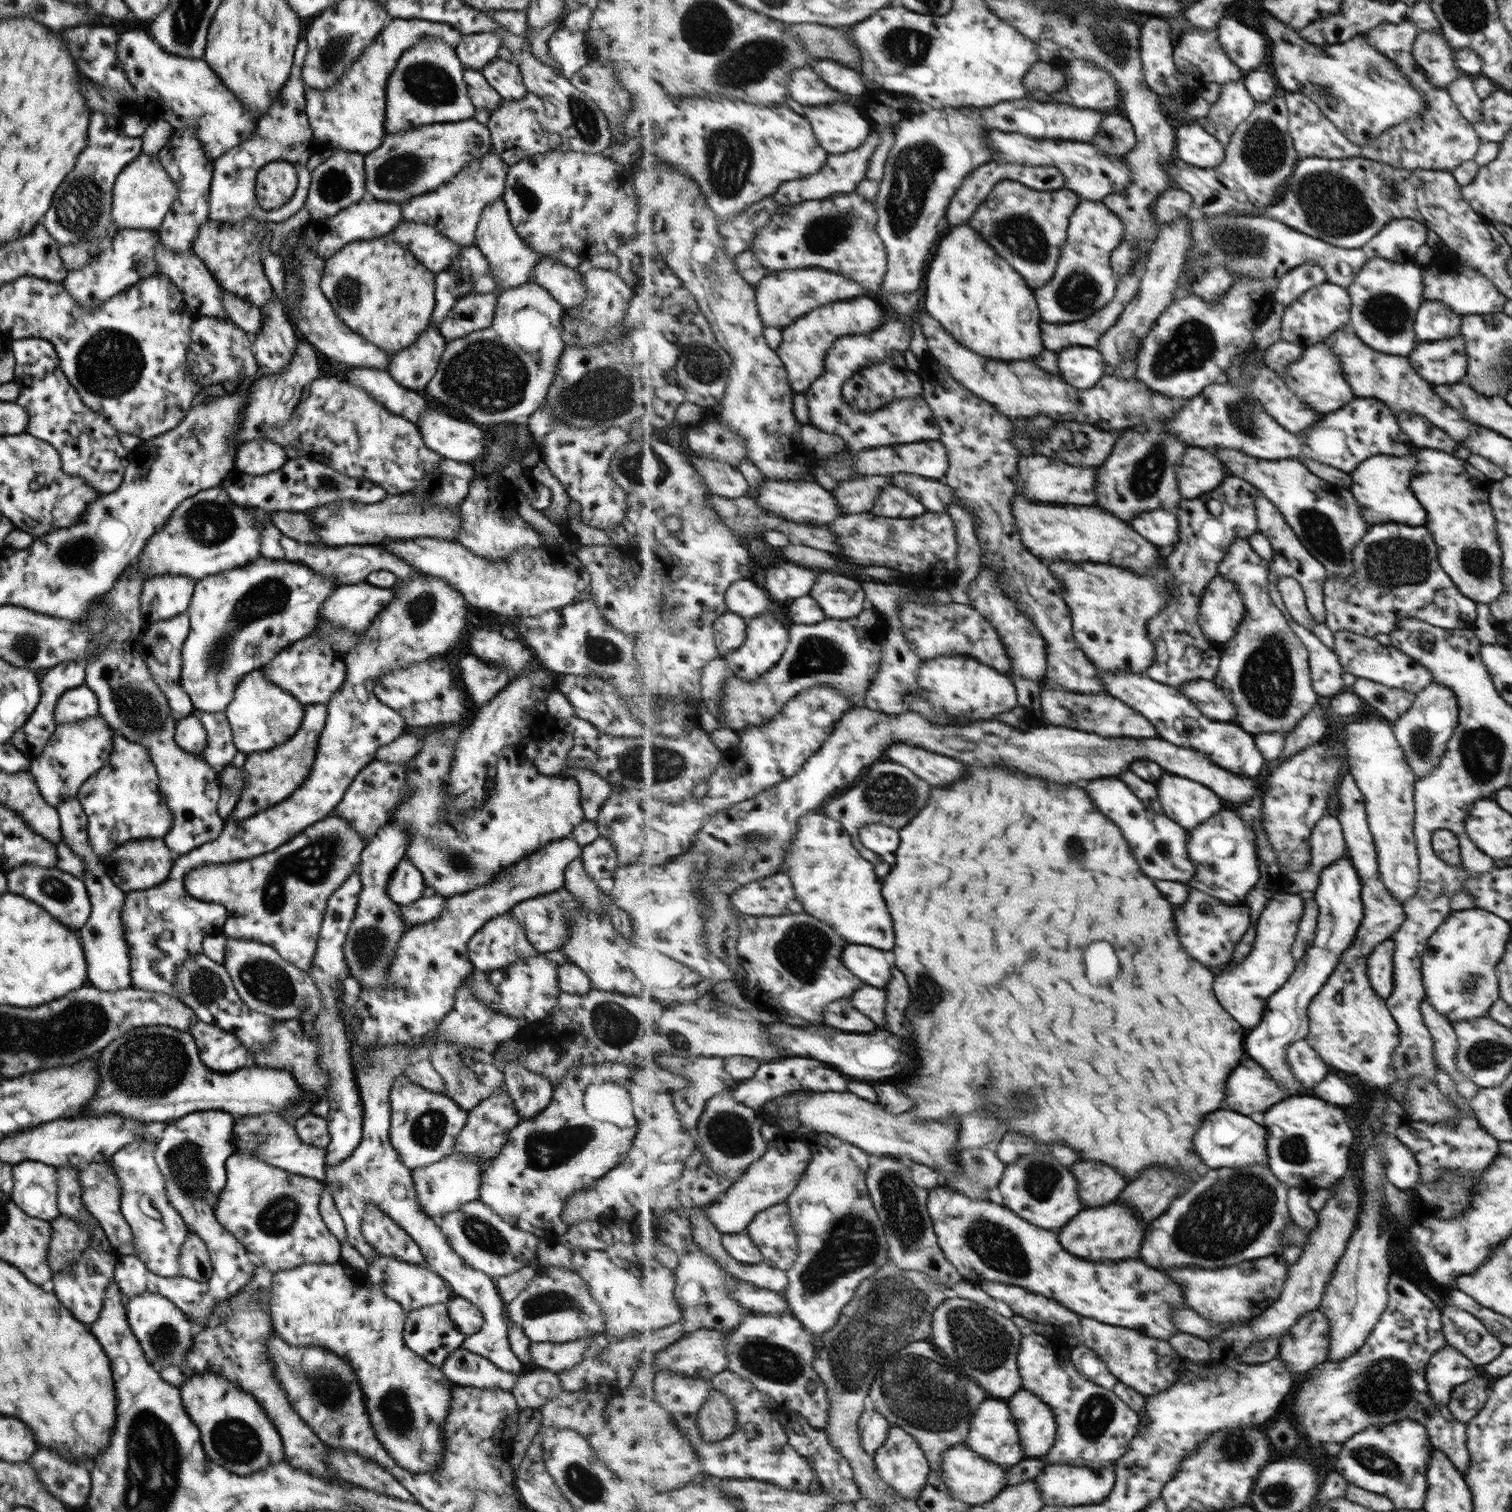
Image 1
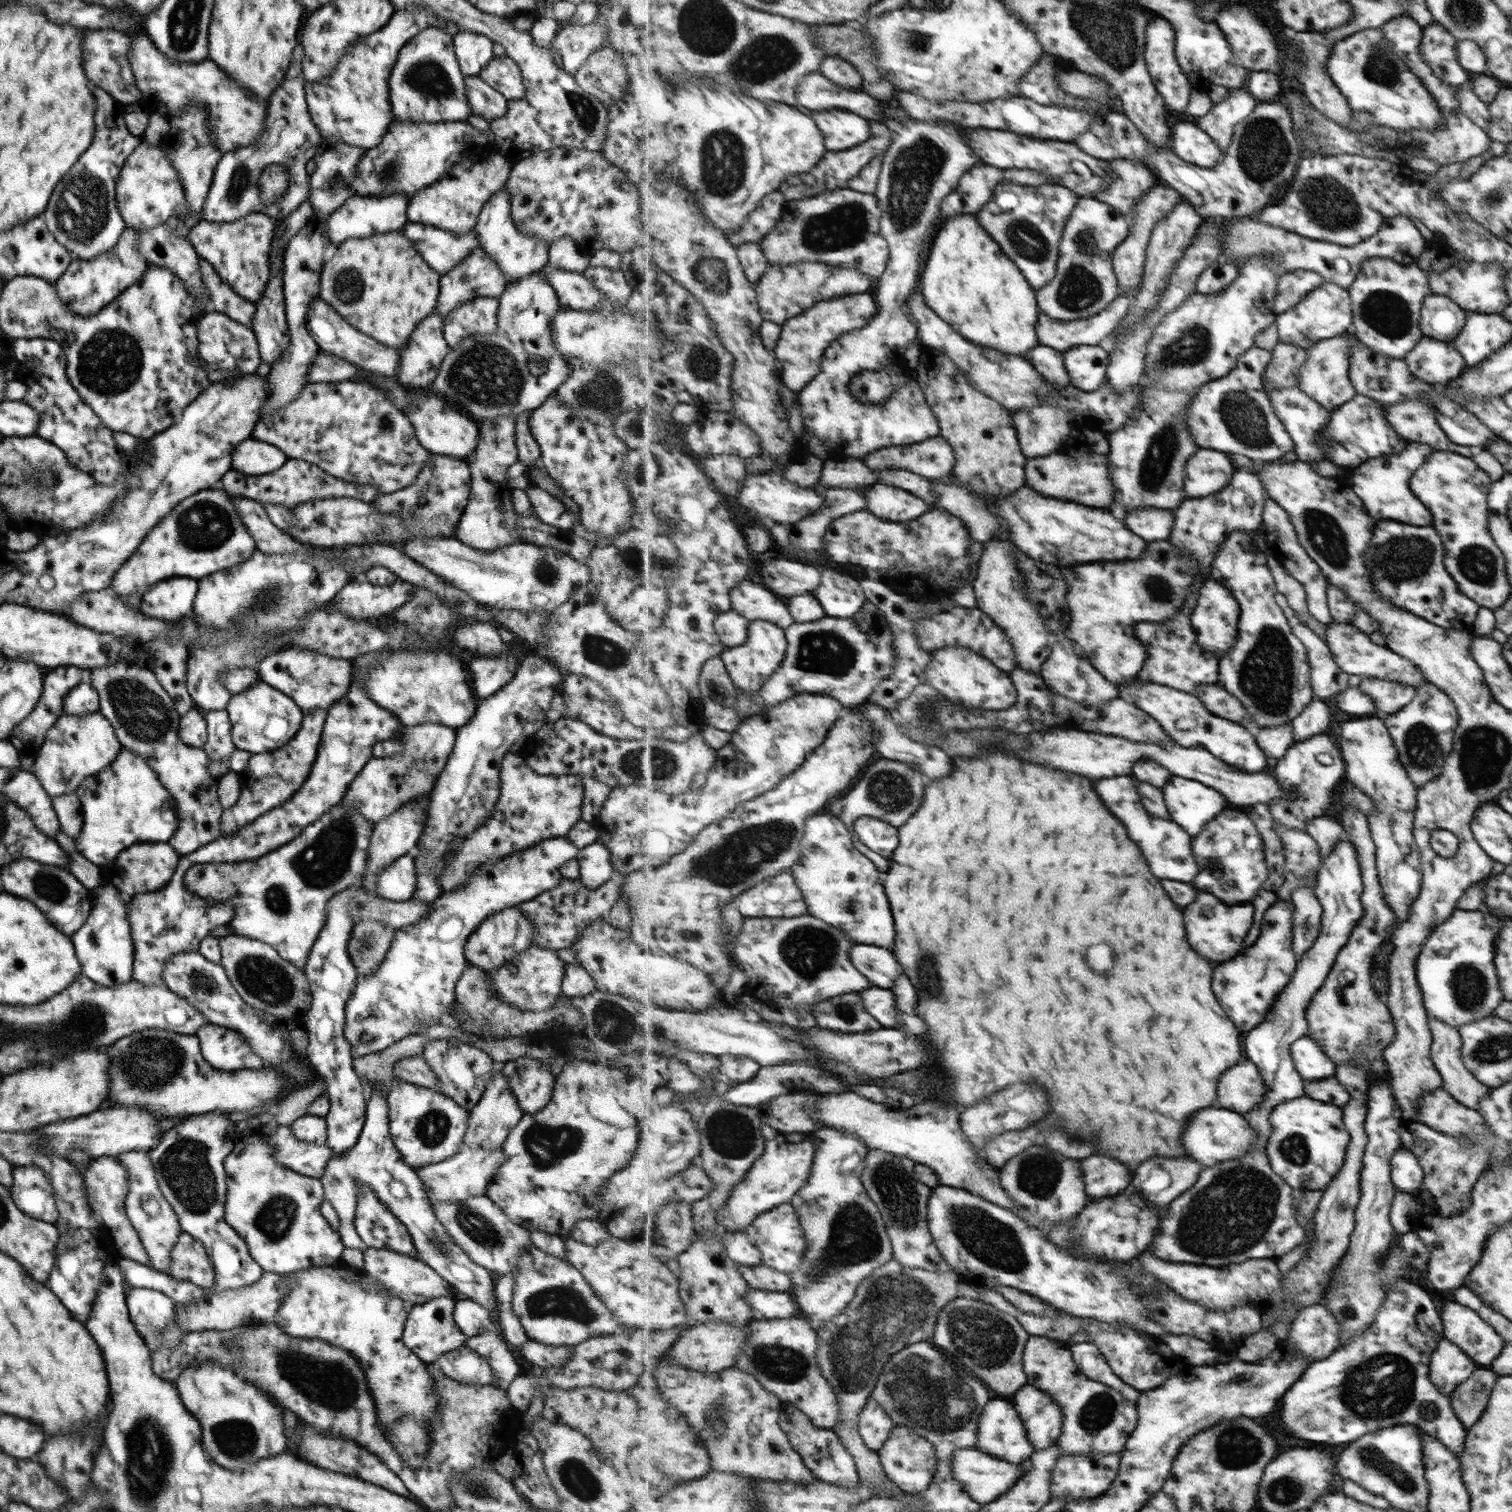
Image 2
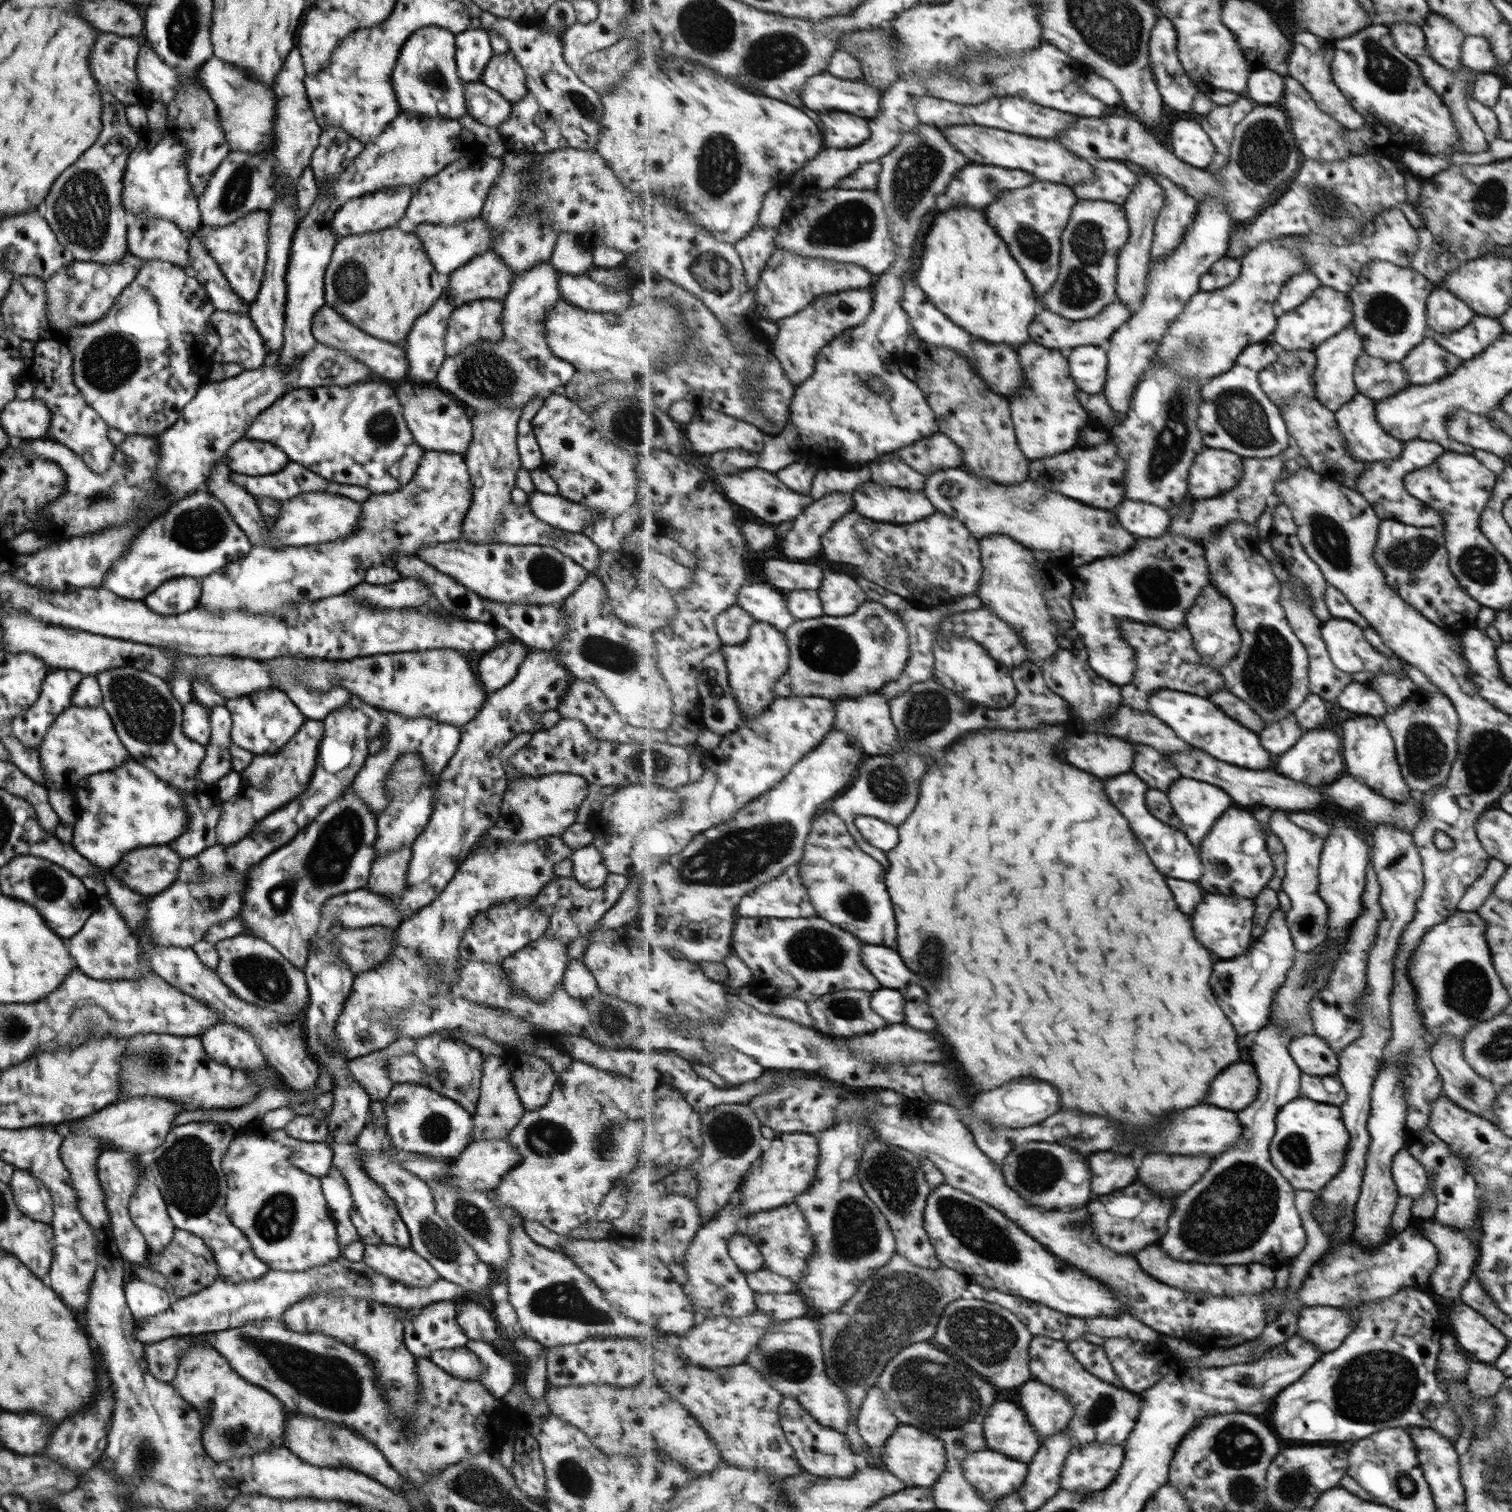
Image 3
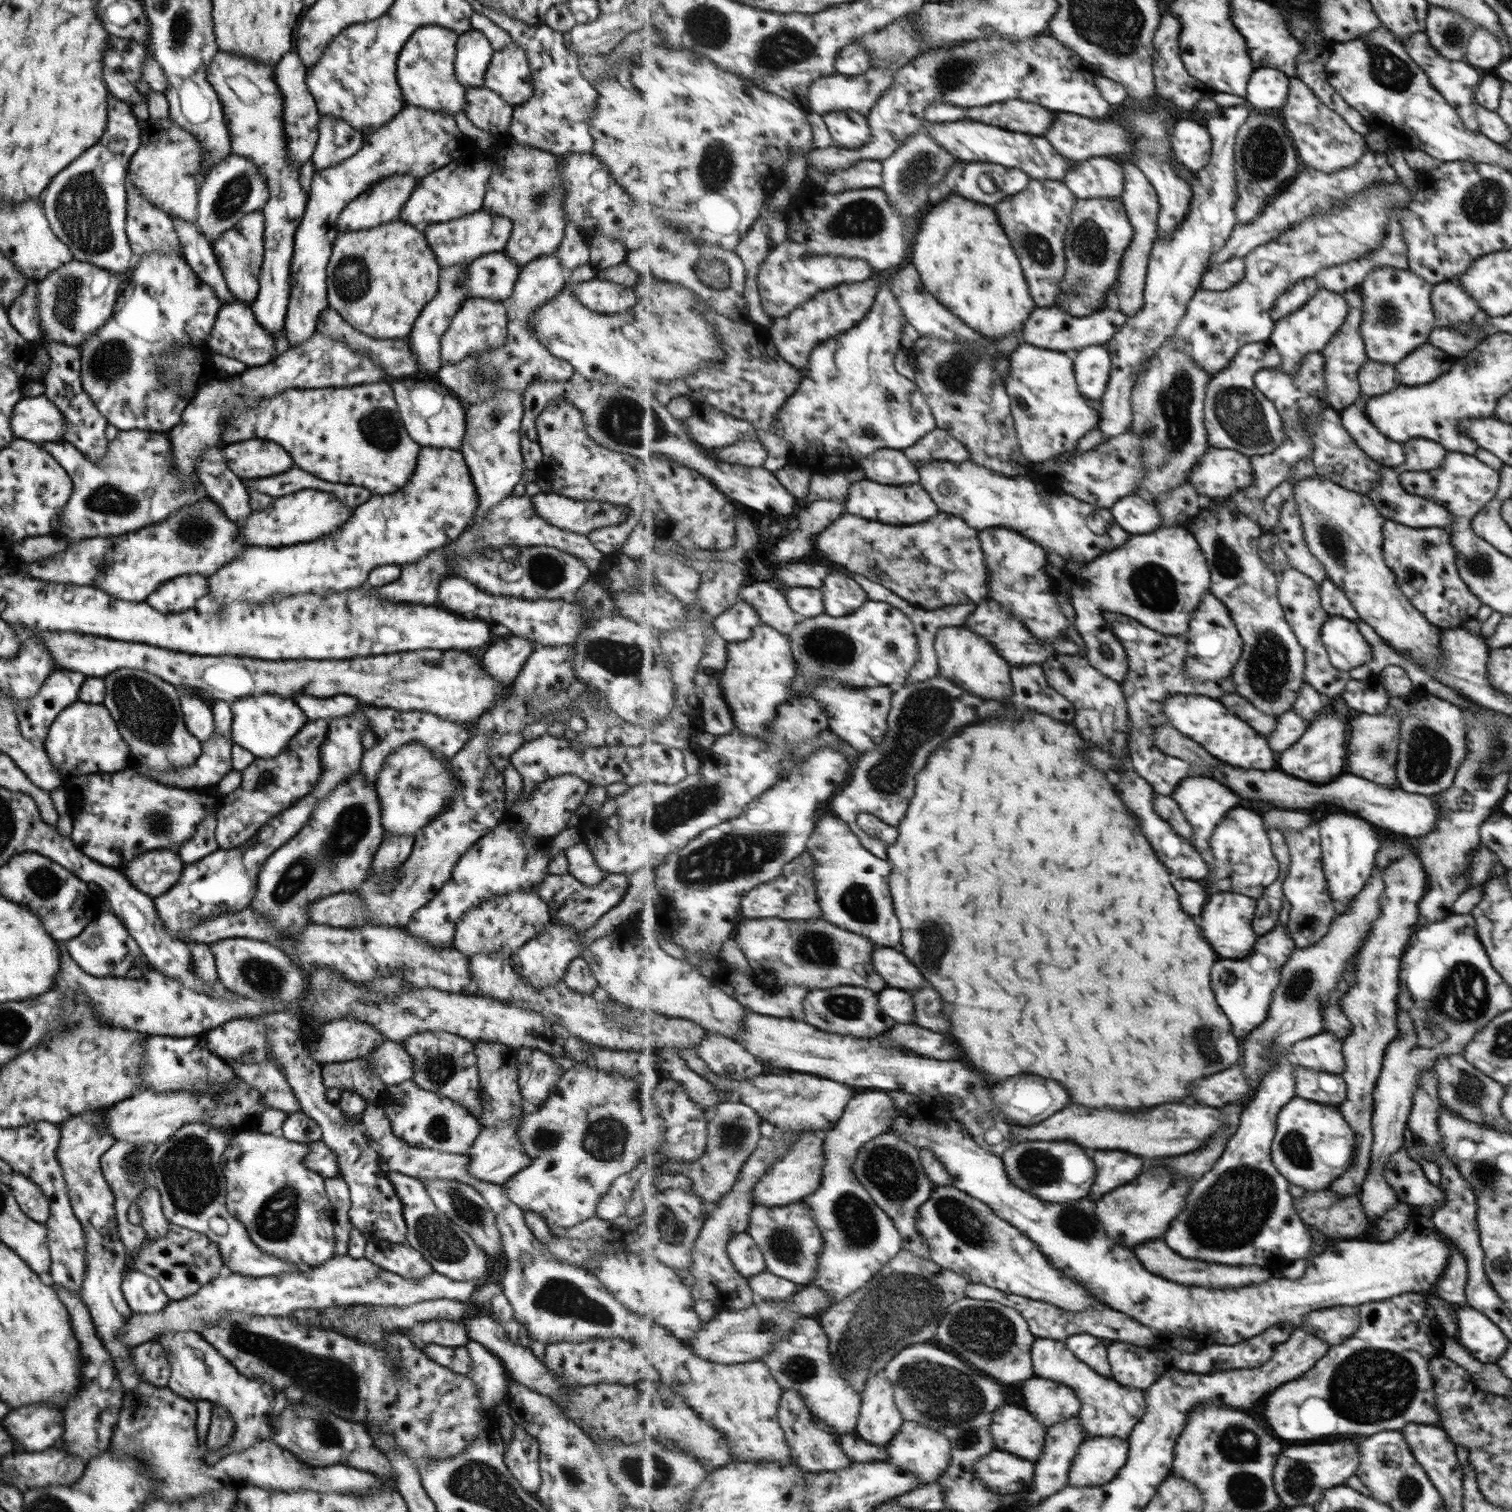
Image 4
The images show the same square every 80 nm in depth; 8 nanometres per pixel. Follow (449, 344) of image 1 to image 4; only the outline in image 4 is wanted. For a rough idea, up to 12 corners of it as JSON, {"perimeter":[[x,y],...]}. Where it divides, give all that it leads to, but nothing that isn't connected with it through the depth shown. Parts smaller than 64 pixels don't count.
{"perimeter":[[554,252],[520,268],[502,346],[437,376],[464,405],[534,380],[565,382],[573,367],[528,323],[564,288]]}

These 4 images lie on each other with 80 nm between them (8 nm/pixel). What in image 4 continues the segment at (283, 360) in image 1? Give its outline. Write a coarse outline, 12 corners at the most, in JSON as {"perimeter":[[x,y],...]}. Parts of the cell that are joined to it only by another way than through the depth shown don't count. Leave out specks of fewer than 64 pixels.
{"perimeter":[[218,52],[206,79],[230,153],[265,179],[263,259],[249,304],[284,326],[307,195],[287,157],[274,66]]}

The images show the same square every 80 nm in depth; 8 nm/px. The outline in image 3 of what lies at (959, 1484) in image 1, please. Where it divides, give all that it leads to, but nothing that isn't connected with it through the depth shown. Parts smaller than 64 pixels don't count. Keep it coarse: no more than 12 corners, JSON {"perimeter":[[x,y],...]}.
{"perimeter":[[989,1449],[971,1453],[964,1478],[987,1500],[1023,1486],[1029,1463]]}

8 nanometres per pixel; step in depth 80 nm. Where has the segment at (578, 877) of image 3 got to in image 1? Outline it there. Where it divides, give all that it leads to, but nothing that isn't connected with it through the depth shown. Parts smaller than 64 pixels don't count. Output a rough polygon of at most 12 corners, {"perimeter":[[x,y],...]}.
{"perimeter":[[601,835],[579,858],[595,882],[612,877],[618,863]]}

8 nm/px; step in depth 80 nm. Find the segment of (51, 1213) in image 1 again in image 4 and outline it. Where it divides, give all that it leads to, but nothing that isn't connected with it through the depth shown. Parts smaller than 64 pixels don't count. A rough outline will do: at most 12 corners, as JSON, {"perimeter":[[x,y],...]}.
{"perimeter":[[19,1173],[8,1175],[19,1210],[45,1224],[49,1203],[40,1188]]}

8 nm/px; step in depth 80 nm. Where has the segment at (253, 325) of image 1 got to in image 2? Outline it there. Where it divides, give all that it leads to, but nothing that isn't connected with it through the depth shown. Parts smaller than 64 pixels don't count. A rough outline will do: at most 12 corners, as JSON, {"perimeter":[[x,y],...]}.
{"perimeter":[[203,259],[197,268],[210,310],[250,327],[255,305],[235,294]]}

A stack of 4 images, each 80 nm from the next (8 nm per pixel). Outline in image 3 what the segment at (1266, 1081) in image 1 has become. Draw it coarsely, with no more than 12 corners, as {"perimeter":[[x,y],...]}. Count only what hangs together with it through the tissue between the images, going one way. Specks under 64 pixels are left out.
{"perimeter":[[1253,1063],[1233,1064],[1215,1080],[1209,1104],[1238,1113],[1255,1103]]}

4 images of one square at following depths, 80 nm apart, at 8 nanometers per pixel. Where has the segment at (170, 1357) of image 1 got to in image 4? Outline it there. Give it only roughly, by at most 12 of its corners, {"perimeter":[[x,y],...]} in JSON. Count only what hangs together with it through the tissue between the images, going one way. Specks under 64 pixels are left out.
{"perimeter":[[130,1267],[120,1289],[137,1315],[170,1301],[154,1278]]}

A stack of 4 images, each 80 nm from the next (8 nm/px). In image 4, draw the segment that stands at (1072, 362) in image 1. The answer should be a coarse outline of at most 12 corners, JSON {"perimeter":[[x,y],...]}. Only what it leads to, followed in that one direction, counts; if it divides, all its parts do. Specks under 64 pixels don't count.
{"perimeter":[[1094,345],[1072,355],[1082,393],[1101,401],[1113,370],[1110,352]]}

